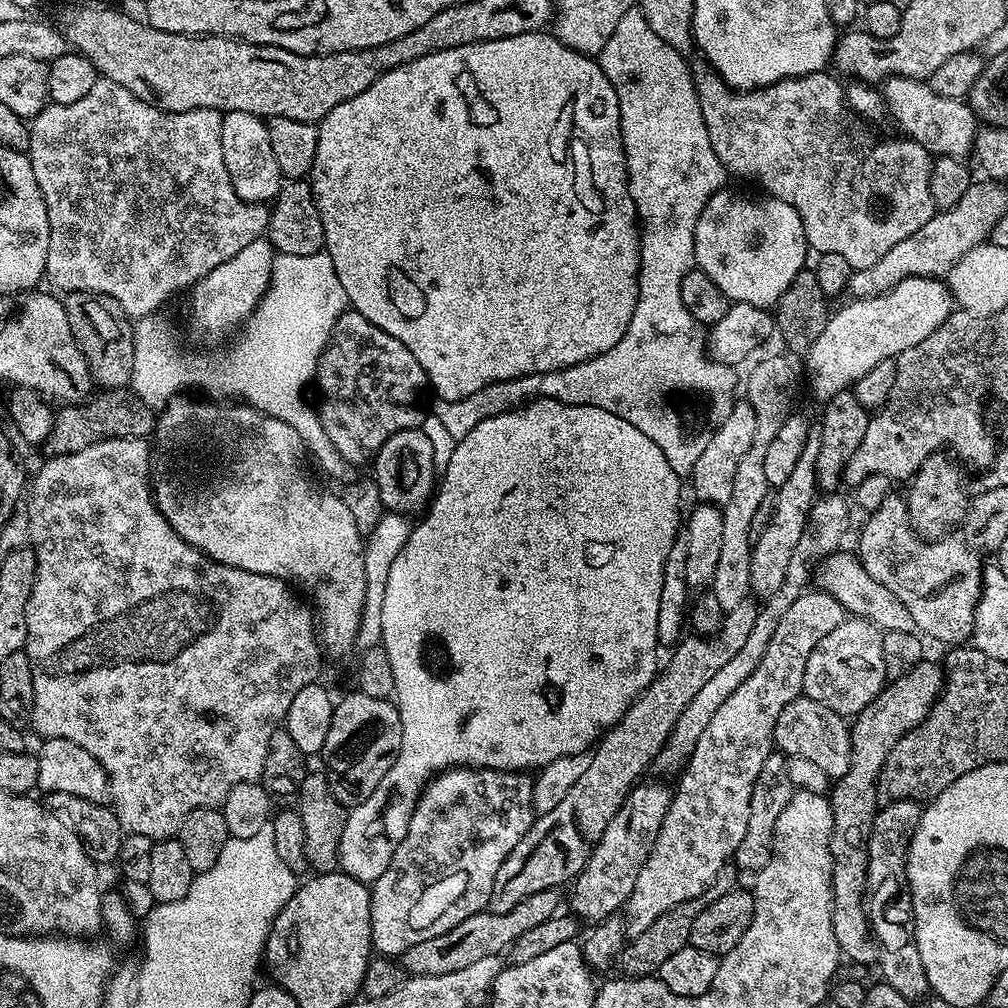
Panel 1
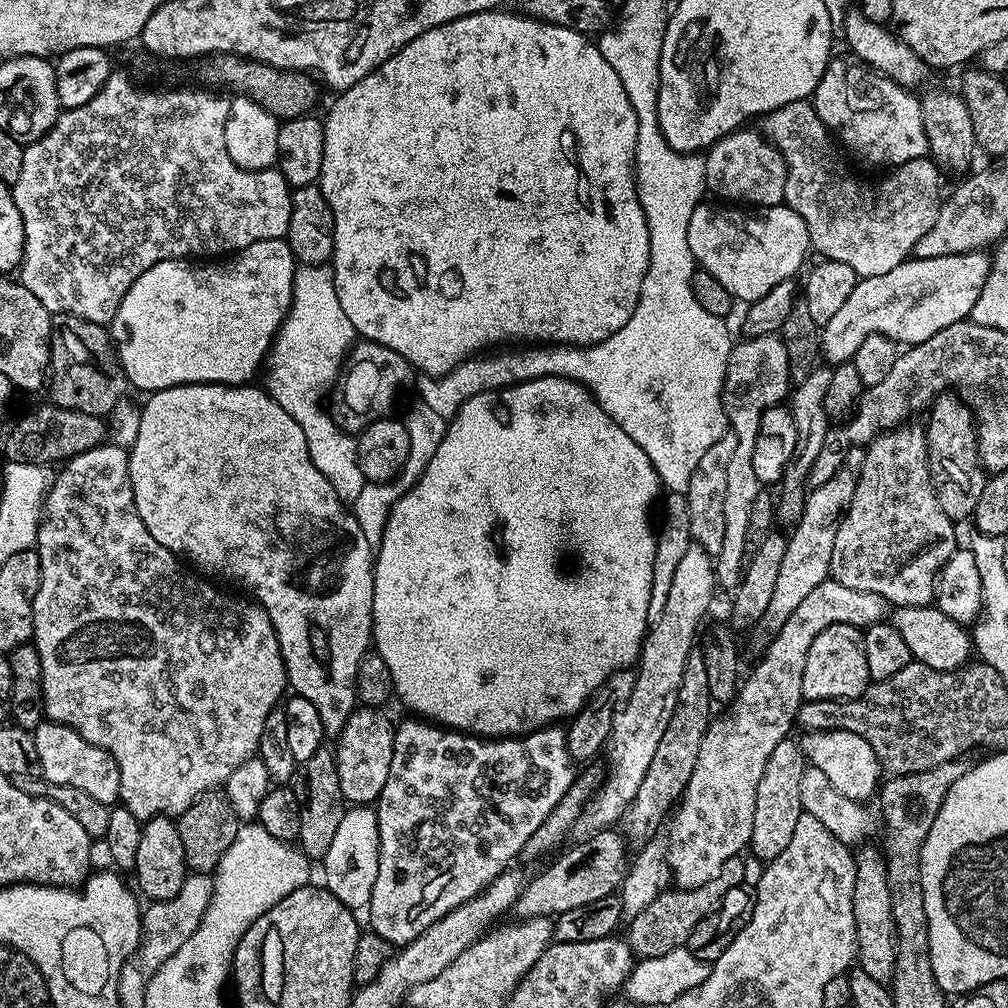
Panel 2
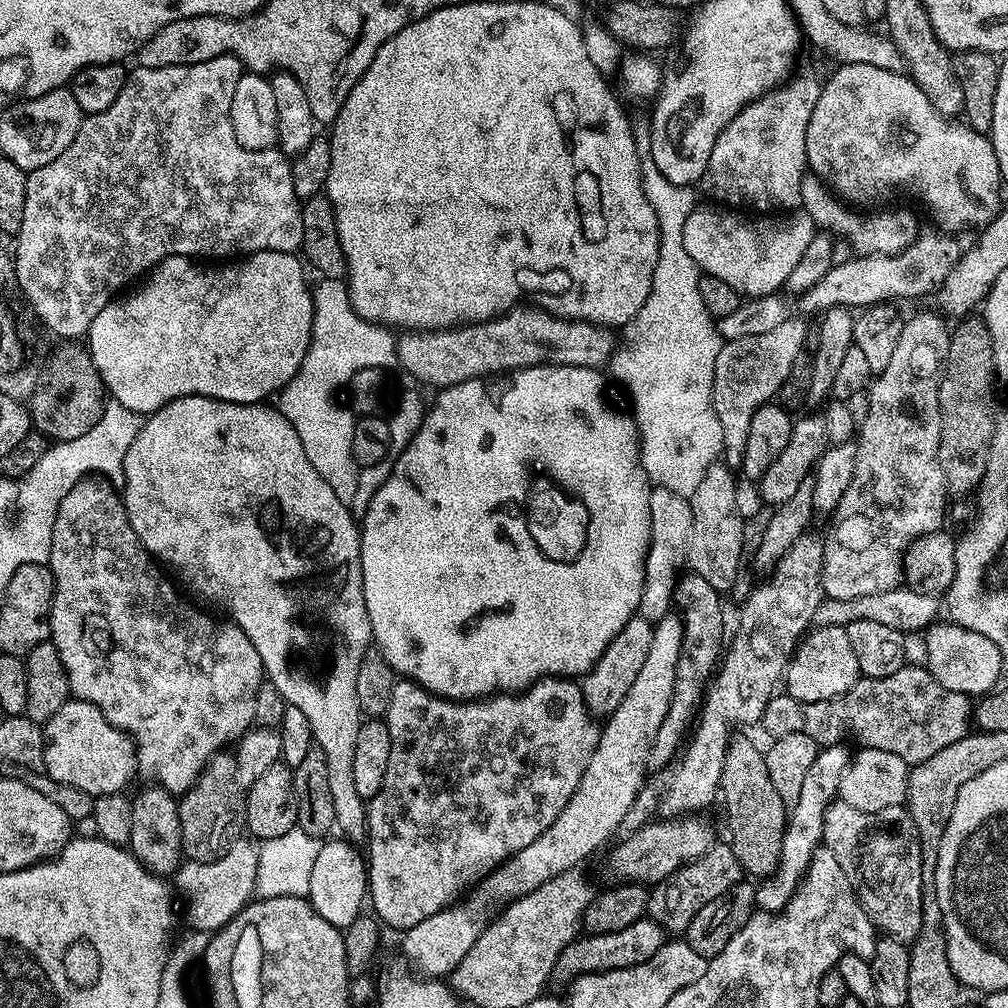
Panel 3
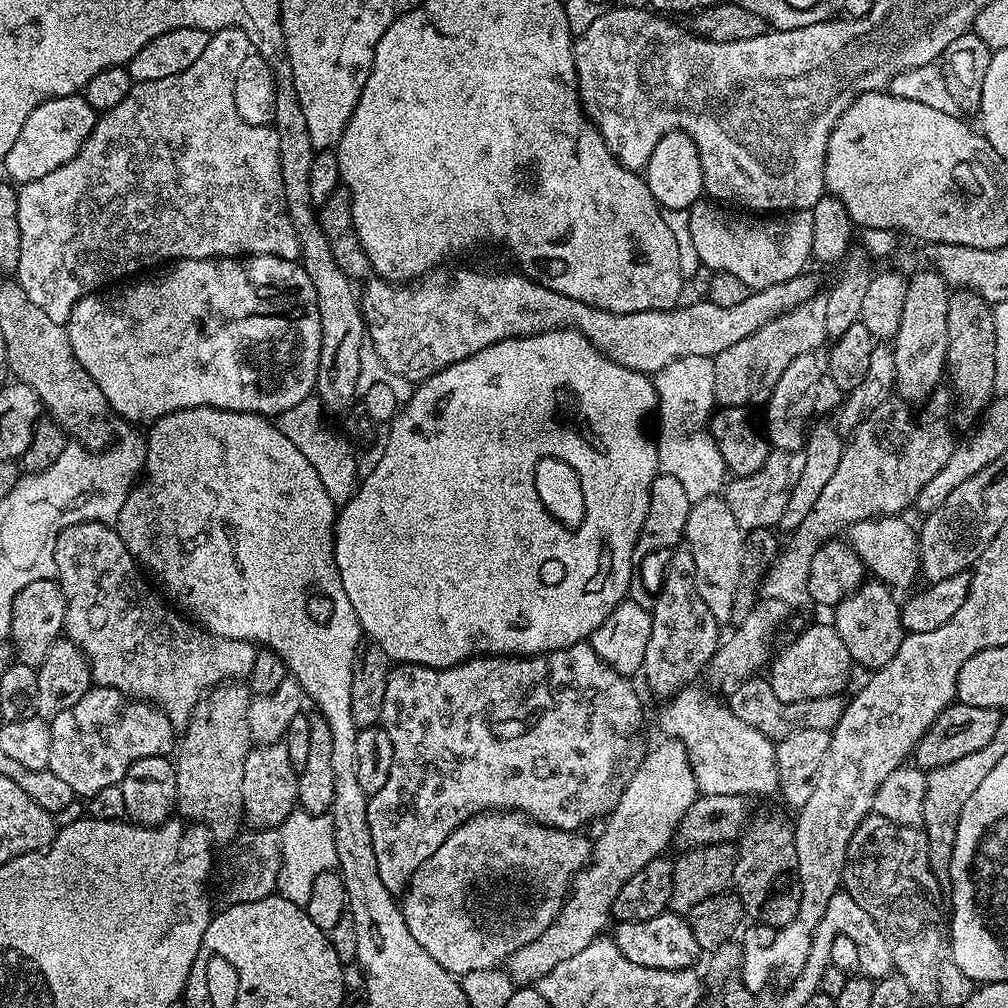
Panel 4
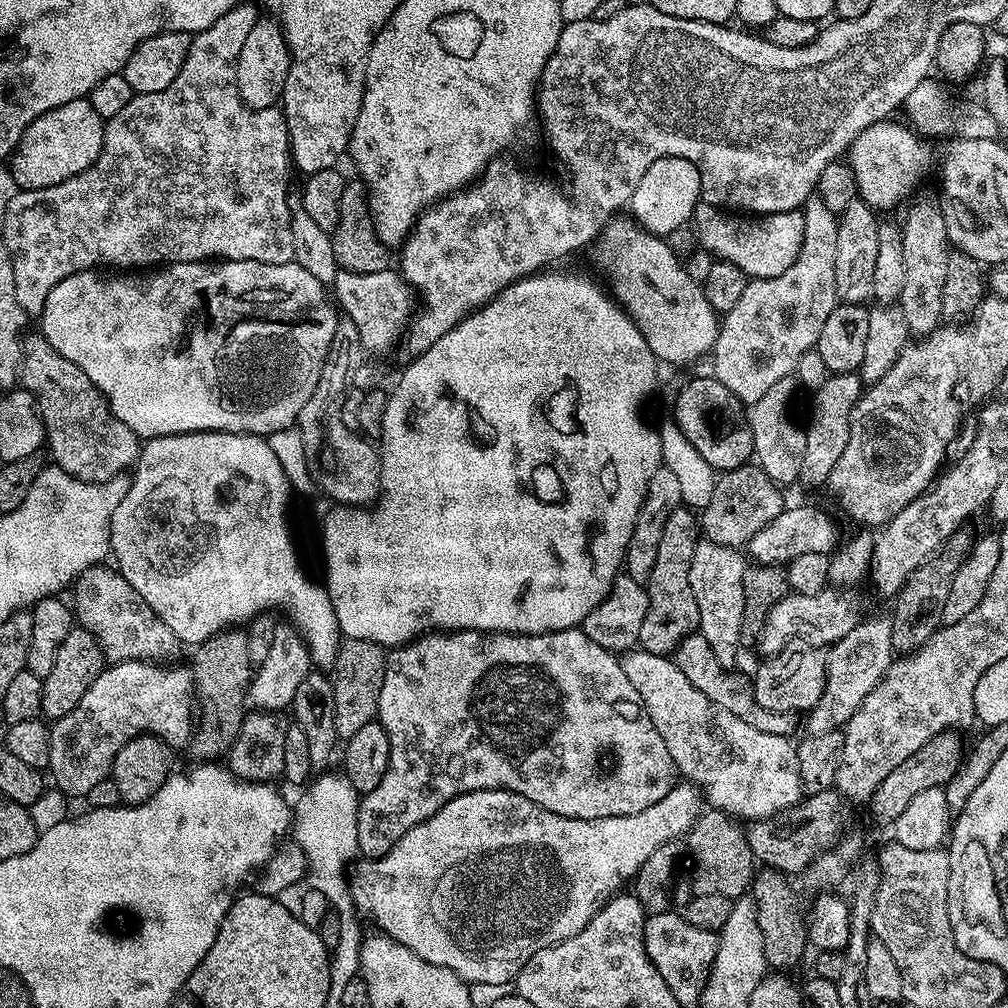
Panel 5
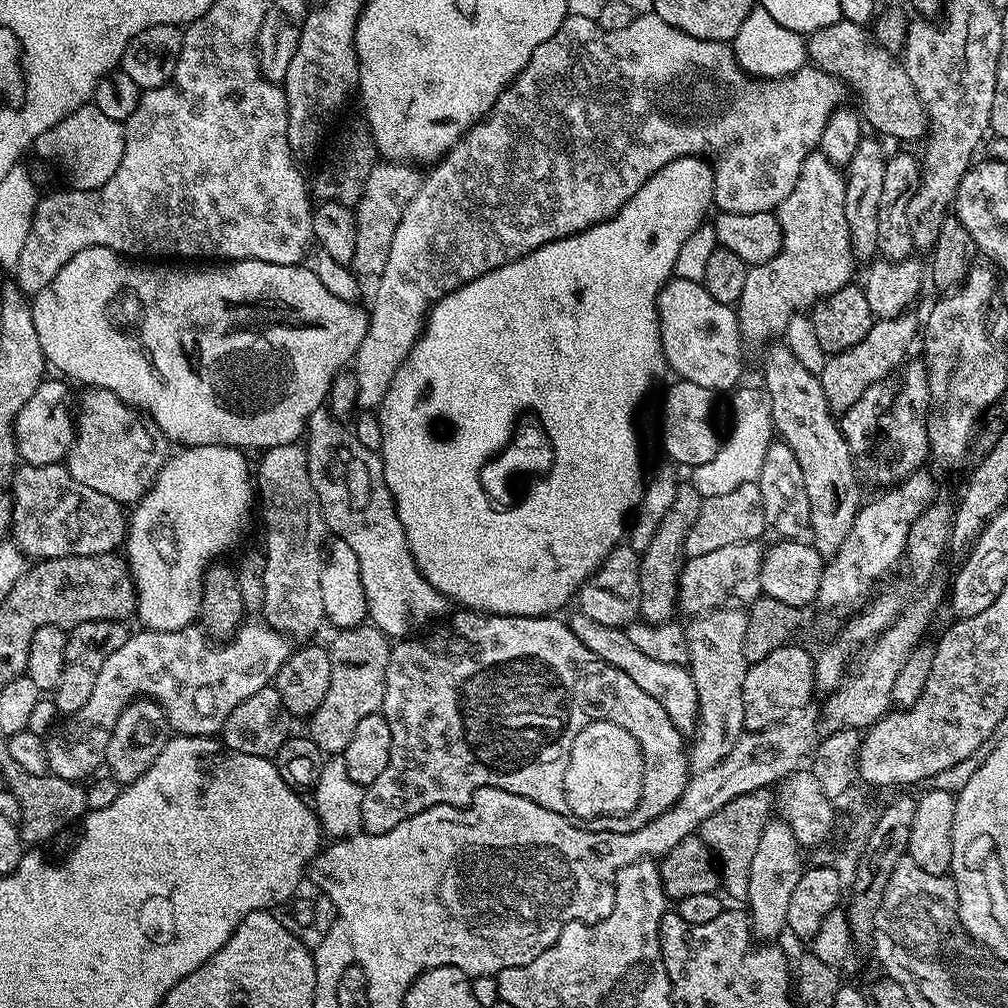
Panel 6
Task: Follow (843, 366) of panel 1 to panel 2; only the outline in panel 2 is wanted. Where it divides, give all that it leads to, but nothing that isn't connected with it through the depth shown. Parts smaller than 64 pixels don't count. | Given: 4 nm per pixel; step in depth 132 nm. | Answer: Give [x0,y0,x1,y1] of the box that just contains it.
[819,250,991,366]

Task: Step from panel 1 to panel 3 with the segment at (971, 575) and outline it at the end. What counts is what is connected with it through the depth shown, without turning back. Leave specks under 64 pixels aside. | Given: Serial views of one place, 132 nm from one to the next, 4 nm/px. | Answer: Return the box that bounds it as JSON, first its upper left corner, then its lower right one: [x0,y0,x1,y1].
[820,312,950,600]

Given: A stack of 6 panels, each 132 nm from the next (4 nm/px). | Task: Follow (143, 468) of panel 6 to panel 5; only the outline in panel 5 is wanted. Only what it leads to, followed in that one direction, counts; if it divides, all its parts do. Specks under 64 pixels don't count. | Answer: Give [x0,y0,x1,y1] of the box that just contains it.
[20,334,142,484]

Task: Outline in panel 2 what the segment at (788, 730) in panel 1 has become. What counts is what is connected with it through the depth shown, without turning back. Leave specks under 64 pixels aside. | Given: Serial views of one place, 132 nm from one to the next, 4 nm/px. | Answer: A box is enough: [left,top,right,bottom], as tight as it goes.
[798,728,882,802]

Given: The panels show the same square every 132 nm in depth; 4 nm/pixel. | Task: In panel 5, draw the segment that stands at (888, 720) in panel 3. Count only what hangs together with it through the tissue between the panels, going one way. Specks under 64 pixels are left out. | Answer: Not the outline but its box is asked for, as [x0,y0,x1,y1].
[674,630,798,737]

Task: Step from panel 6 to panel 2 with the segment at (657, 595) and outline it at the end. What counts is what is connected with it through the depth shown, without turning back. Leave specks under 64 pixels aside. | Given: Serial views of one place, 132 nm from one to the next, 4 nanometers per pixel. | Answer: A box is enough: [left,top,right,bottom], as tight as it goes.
[622,650,714,846]

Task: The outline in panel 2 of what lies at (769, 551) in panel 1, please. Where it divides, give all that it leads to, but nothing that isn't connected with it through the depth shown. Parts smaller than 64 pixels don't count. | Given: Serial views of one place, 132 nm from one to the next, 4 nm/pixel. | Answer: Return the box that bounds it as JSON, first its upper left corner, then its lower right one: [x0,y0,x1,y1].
[774,366,831,526]

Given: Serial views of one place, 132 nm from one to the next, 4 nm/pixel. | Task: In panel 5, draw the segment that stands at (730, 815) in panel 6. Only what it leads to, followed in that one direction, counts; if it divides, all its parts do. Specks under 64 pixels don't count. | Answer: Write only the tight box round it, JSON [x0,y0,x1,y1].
[686,810,754,898]

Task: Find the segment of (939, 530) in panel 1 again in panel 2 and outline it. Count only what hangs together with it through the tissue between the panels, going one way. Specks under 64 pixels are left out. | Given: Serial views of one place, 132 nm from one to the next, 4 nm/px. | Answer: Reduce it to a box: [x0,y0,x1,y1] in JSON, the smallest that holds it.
[924,390,986,522]

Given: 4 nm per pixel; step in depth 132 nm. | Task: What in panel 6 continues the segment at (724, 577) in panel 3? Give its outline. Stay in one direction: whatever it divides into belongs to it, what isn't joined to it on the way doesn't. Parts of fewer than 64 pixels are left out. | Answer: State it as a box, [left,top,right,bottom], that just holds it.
[687,606,749,773]

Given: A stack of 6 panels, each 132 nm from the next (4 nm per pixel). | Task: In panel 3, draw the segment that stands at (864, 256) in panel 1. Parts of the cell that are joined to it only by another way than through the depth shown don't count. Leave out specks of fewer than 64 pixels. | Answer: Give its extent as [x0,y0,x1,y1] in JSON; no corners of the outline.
[802,175,918,256]

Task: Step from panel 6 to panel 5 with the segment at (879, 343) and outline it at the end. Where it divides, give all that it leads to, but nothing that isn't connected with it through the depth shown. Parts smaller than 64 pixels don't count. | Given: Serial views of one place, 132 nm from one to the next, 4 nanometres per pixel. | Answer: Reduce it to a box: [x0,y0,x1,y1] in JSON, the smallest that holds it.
[799,372,862,488]

